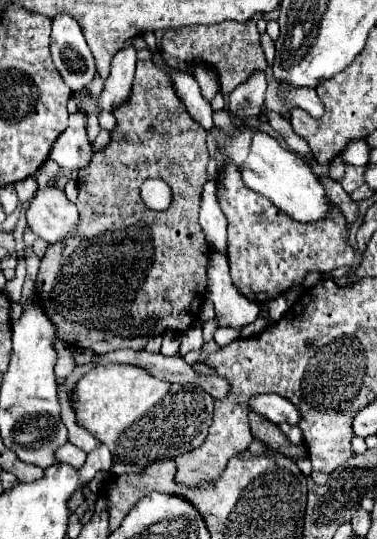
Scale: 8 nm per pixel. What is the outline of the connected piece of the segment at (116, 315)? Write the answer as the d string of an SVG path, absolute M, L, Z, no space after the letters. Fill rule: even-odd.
M141 59L137 61L133 91L113 115L117 125L111 131L109 145L97 151L77 175L79 197L75 205L81 213L81 223L67 241L49 245L35 279L35 297L41 299L45 313L53 319L57 337L73 345L87 345L95 353L109 353L121 347L141 351L155 335L187 331L203 305L201 289L207 287L209 263L209 245L199 225L199 201L207 183L205 169L209 161L205 129L187 113L171 77L155 67L153 61ZM149 177L159 177L171 187L173 201L169 209L149 211L143 205L139 187Z

